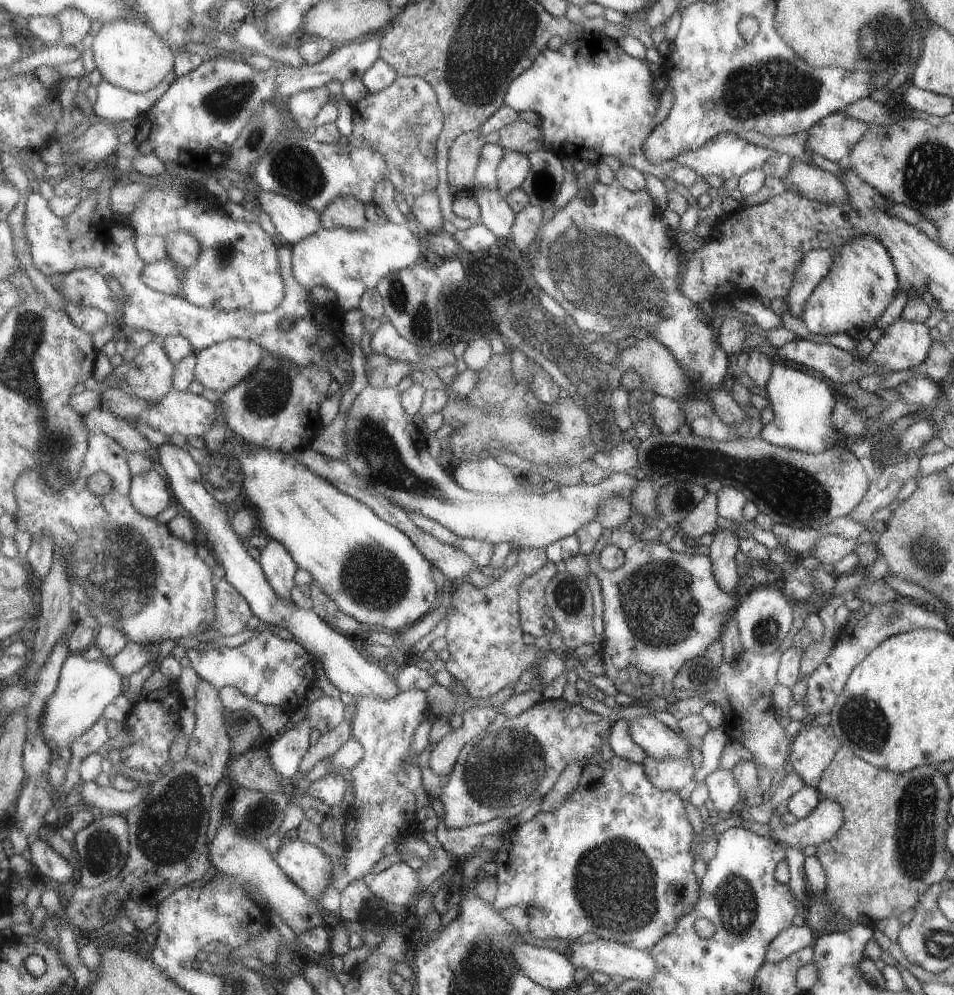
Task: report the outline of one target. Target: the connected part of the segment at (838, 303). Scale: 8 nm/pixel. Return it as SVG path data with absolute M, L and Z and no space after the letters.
M862 232L834 250L833 254L829 272L812 290L797 317L811 334L831 336L871 323L880 317L896 294L896 274L891 259L875 237Z

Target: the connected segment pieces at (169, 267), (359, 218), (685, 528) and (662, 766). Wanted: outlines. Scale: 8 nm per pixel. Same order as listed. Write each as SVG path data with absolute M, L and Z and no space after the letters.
M167 258L146 264L142 279L150 289L168 295L181 295L184 270Z
M341 197L321 212L322 228L362 229L367 225L365 206L353 197Z
M713 488L697 505L697 508L675 528L681 530L682 536L692 538L697 542L707 532L714 534L723 523L718 511L718 496L715 488Z
M648 756L642 765L653 786L662 791L678 791L685 788L693 780L696 770L690 759L660 761Z

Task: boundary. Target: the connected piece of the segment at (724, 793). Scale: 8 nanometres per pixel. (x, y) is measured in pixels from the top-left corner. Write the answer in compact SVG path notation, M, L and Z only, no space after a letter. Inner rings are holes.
M718 768L706 778L706 785L710 790L709 798L720 815L728 816L741 800L741 790L733 771Z

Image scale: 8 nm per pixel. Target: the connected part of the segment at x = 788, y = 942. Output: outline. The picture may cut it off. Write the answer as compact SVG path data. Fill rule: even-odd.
M801 920L793 926L781 930L781 934L773 940L768 948L767 962L781 962L796 950L803 949L804 946L812 946L815 939L813 939L811 931L812 929Z

